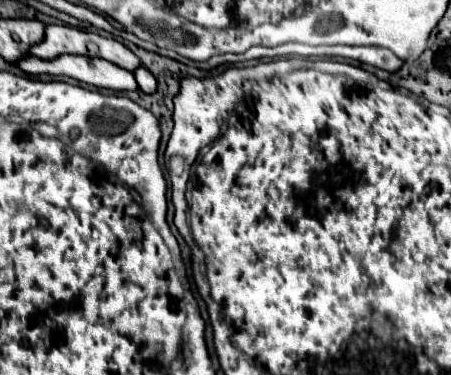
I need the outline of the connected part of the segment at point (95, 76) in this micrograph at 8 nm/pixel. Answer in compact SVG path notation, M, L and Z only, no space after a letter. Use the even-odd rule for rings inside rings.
M62 54L52 60L42 60L36 56L26 56L16 62L20 70L28 74L54 74L54 76L68 76L78 82L106 88L106 90L136 90L138 84L132 72L126 72L102 58L78 56L78 54Z

